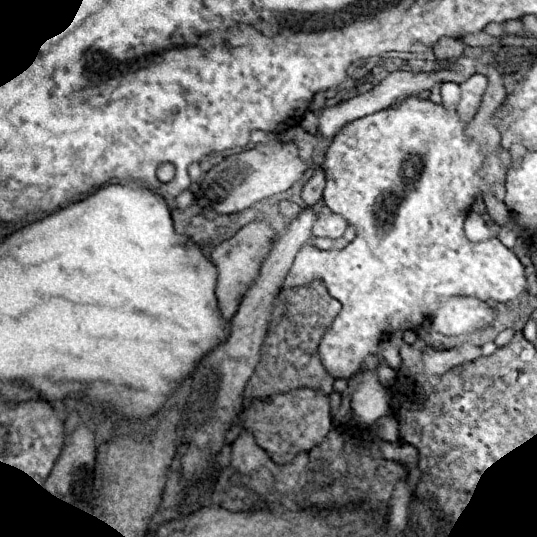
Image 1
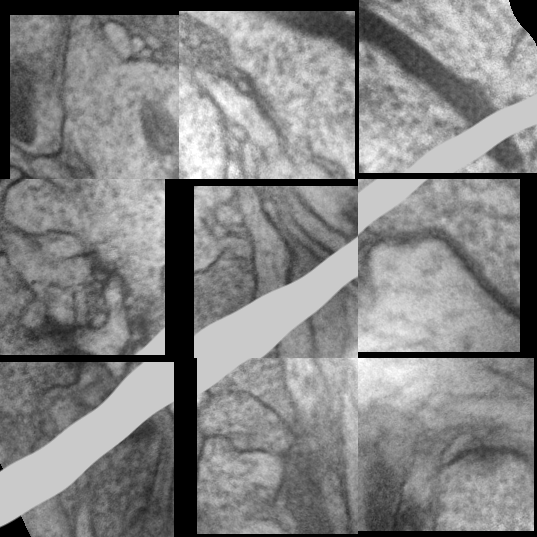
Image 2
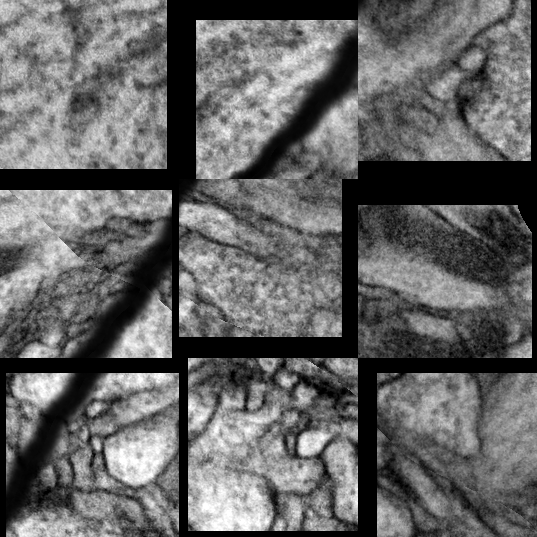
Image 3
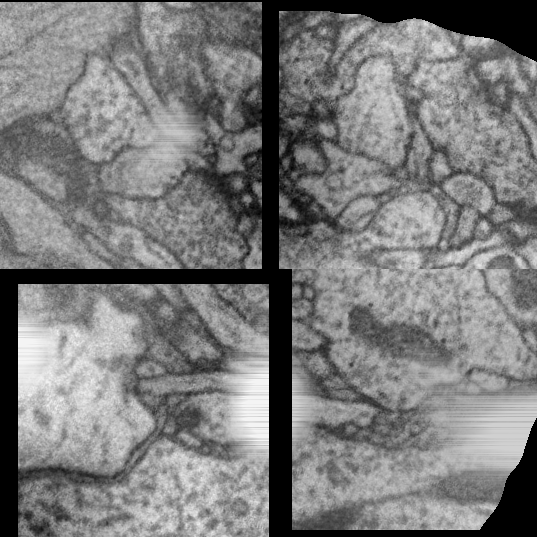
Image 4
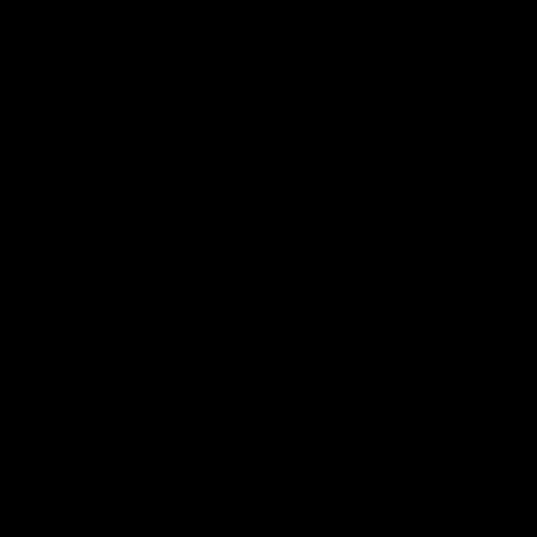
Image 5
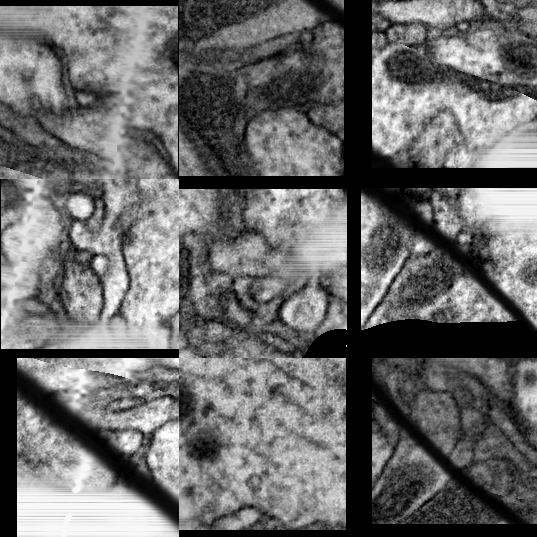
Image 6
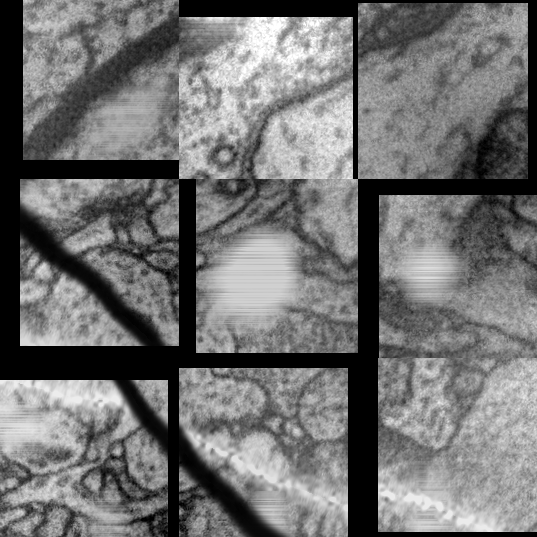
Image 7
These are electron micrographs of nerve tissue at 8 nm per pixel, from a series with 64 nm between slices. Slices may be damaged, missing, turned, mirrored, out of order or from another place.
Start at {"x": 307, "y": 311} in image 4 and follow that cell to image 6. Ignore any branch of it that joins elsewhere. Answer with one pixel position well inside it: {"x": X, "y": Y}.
{"x": 126, "y": 442}

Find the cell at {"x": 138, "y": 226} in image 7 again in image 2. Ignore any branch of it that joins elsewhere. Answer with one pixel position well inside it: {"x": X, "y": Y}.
{"x": 250, "y": 159}

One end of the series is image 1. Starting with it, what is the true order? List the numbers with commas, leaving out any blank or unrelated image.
1, 7, 2, 4, 3, 6

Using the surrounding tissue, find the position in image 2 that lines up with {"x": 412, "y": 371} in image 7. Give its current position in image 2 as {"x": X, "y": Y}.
{"x": 258, "y": 451}

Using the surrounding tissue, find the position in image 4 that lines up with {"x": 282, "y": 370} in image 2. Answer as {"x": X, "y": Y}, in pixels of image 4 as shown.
{"x": 157, "y": 237}

